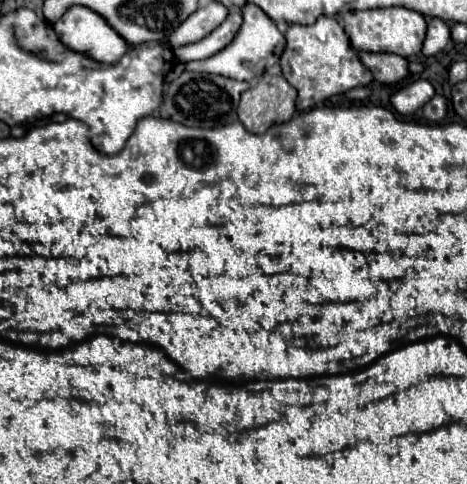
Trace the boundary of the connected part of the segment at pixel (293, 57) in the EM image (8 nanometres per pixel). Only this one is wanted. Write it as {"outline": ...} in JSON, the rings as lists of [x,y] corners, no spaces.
{"outline":[[[320,17],[314,25],[290,25],[286,31],[286,41],[288,45],[280,57],[280,65],[284,79],[298,91],[298,113],[318,107],[336,93],[344,93],[352,87],[368,87],[374,81],[336,19]]]}

